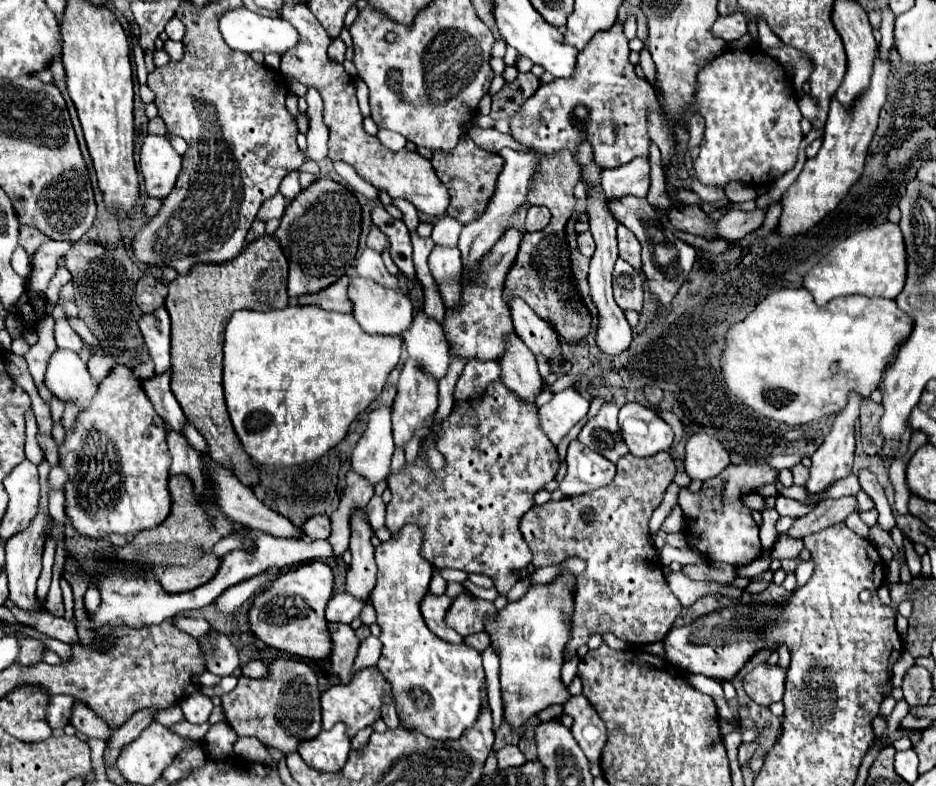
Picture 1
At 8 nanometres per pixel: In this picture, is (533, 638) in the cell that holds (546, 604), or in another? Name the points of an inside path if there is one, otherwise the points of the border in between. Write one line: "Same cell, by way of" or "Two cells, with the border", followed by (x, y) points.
Same cell, by way of (539, 621)

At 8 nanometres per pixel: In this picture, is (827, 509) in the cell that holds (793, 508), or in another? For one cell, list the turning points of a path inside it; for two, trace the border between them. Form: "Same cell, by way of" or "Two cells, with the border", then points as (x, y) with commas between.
Two cells, with the border (796, 519), (804, 517), (806, 516), (806, 514), (809, 514), (818, 502)

